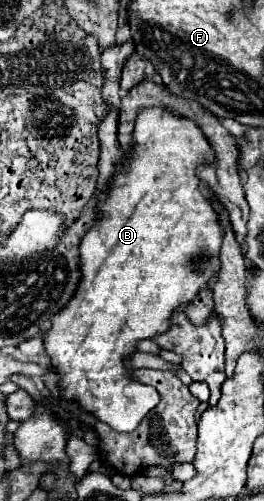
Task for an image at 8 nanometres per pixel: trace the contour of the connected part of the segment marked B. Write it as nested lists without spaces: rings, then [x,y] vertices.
[[[160,107],[142,111],[134,127],[134,153],[126,157],[130,169],[122,169],[114,177],[114,187],[106,193],[98,223],[94,223],[94,227],[82,237],[82,287],[78,287],[78,295],[74,295],[70,307],[54,315],[52,327],[44,335],[46,353],[50,355],[54,369],[60,373],[62,395],[78,401],[84,411],[90,411],[114,431],[134,431],[146,413],[160,401],[154,387],[130,379],[122,359],[134,353],[138,339],[148,339],[166,331],[170,327],[172,311],[180,309],[186,299],[194,299],[194,295],[206,287],[220,269],[218,249],[222,243],[218,215],[204,199],[196,177],[196,165],[214,161],[212,149],[196,123],[178,119],[178,115]]]

